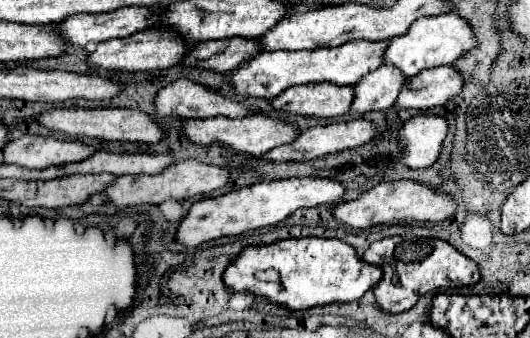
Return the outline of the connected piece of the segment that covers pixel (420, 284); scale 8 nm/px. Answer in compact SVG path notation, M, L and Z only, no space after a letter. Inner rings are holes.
M414 235L408 237L386 237L382 241L372 243L362 255L362 261L370 265L378 265L382 269L382 279L374 287L376 307L384 313L402 313L416 305L416 301L434 289L460 289L474 285L480 279L478 267L474 261L458 253L450 243L440 239L418 239Z

